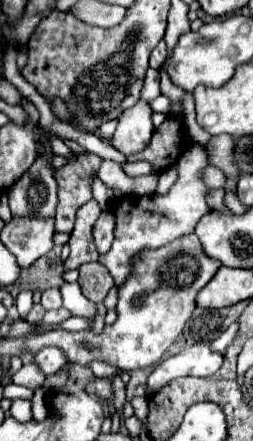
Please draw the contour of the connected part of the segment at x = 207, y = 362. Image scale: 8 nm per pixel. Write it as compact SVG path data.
M203 342L193 344L183 352L157 364L147 380L147 388L155 392L181 376L211 376L221 368L221 364L223 364L223 356L211 352L209 344Z

